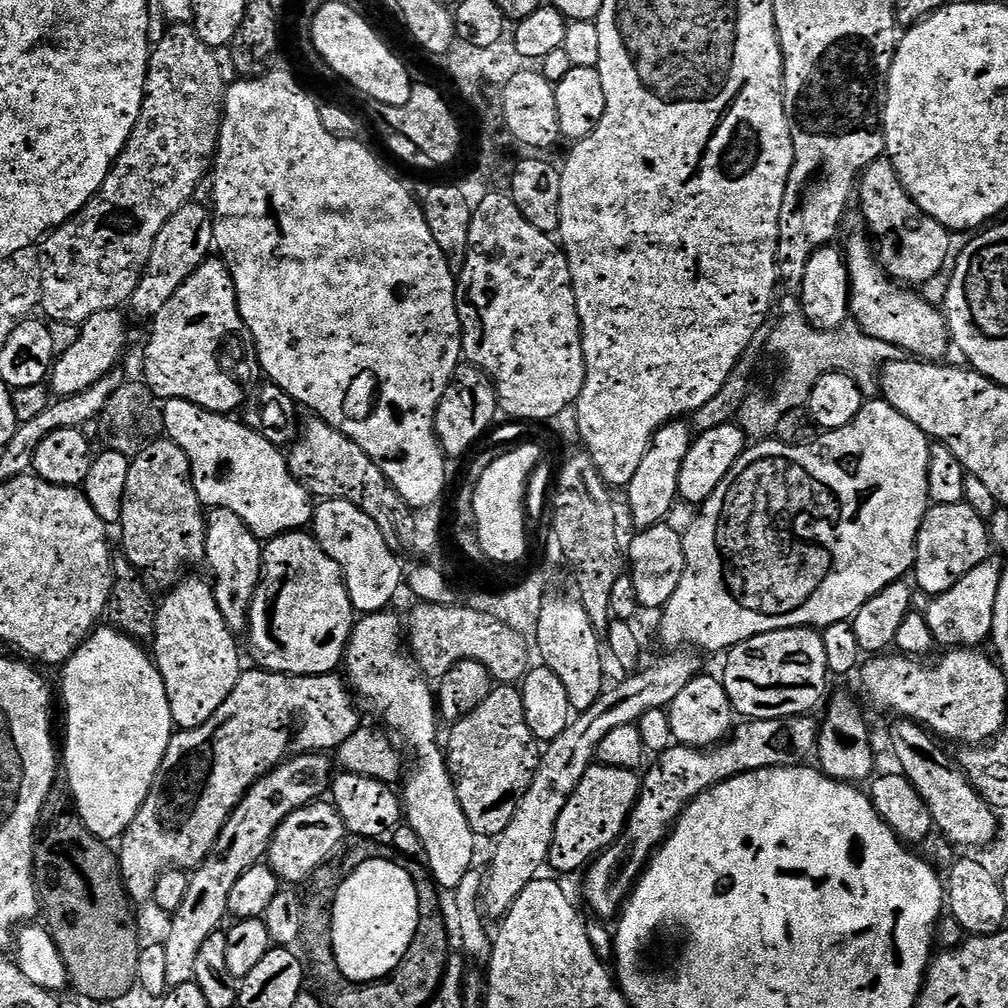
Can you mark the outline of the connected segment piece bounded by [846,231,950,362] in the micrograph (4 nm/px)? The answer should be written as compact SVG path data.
M863 231L856 232L848 240L846 263L848 265L848 306L851 319L860 325L866 334L882 342L890 342L901 353L925 362L940 362L945 359L944 351L950 348L948 322L939 307L919 296L919 291L909 290L893 281L884 271Z

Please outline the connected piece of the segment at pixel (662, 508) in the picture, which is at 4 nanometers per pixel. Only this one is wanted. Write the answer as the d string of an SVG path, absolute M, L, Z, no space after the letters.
M683 419L673 420L658 429L642 458L642 466L634 470L634 478L626 485L628 508L632 511L632 520L637 524L637 529L652 528L655 524L667 521L672 503L677 503L680 495L678 474L682 474L682 462L686 462L686 454L694 439L693 429L689 425L688 429L684 423Z

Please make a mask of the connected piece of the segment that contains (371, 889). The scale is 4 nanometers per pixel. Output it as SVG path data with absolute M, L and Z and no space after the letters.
M364 858L364 861L362 861L357 868L355 865L342 882L342 886L338 890L336 901L334 902L334 910L332 911L332 949L336 955L335 967L342 969L346 974L346 978L350 978L356 984L358 982L370 982L383 976L389 976L394 970L394 966L402 963L404 957L412 951L414 947L414 941L412 941L412 939L421 931L418 926L418 914L420 911L418 910L418 890L416 889L416 884L410 878L408 869L403 863L395 864L392 860L384 859L385 858Z

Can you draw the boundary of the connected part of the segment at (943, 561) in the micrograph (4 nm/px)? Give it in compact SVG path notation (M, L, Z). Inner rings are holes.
M932 504L922 518L922 526L916 535L915 587L920 587L928 598L946 594L946 590L950 590L989 556L989 525L969 504Z

